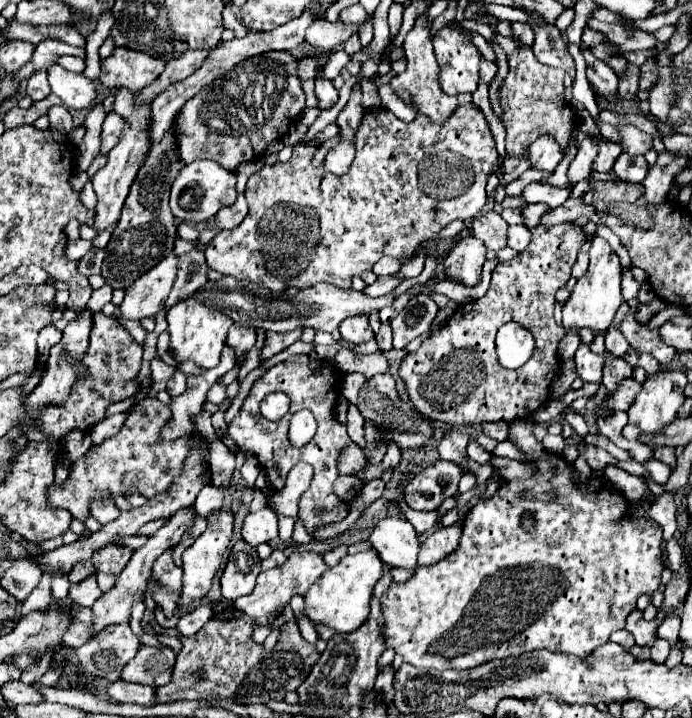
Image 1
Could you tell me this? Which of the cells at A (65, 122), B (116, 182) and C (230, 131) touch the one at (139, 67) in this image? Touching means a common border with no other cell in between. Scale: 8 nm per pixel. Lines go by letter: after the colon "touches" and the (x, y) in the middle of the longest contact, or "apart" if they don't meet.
A: apart
B: touches (127, 89)
C: apart

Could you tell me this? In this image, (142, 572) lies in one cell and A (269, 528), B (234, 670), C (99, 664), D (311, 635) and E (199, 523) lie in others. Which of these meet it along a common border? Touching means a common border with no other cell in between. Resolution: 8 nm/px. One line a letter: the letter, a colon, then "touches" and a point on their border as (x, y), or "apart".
A: apart
B: apart
C: touches (108, 625)
D: apart
E: touches (185, 530)

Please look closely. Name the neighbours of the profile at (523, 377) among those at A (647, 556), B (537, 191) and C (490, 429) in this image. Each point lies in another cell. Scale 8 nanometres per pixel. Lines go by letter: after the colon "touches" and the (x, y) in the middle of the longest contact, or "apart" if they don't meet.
A: touches (519, 418)
B: touches (539, 202)
C: touches (494, 421)

